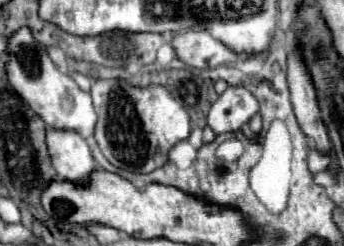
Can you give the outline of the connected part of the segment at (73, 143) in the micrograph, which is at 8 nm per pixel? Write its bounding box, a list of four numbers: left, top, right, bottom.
[47,129,97,187]

